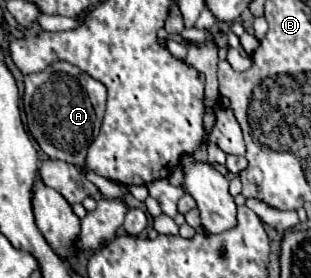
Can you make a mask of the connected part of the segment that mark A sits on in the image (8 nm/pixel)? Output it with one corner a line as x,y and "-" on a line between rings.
56,61
40,73
24,77
24,113
28,129
50,159
84,167
86,151
96,139
106,107
106,87
66,61

